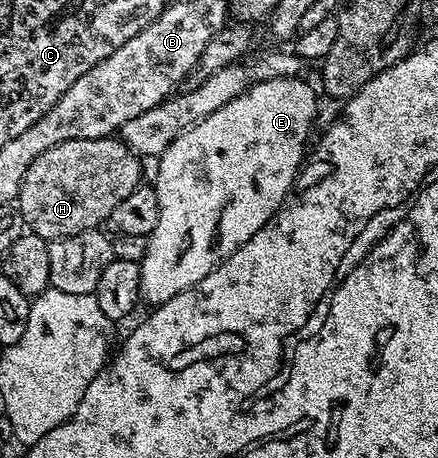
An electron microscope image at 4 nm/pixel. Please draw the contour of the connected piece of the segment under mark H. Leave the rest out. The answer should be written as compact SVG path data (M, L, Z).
M110 135L99 139L71 139L43 151L27 171L17 192L16 206L20 209L28 232L44 237L46 241L56 241L59 237L79 235L88 229L96 229L108 222L111 211L121 200L127 199L131 191L142 184L142 158L125 146L124 141Z

